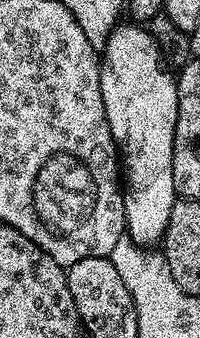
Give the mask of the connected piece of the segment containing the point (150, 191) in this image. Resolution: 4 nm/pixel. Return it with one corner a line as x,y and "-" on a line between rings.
137,22
118,23
113,29
113,33
109,36
109,41
105,44
101,61
101,89
103,90
103,106
107,110
107,122
111,126
111,134
113,140
117,143
117,151
119,153
120,163
123,165
123,180
127,187
124,189
125,198
125,231
128,239
132,240
138,246
153,246
153,244
162,239
165,235
165,227
171,218
171,210
173,204
178,200
177,187
175,186
175,178
173,177
173,143
175,142
175,122
177,121
177,82
174,73
169,73
166,61
163,59
159,46
155,42
155,38
148,30
148,27
142,26

